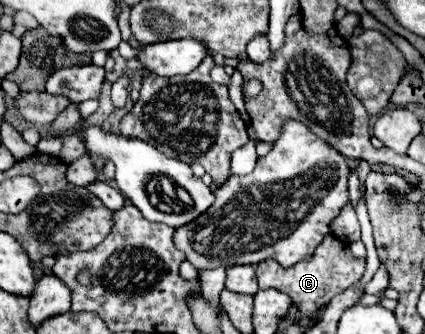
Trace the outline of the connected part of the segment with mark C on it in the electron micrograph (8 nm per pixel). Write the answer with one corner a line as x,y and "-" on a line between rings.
325,236
325,240
315,248
313,256
309,260
297,262
293,268
281,268
275,260
263,260
261,264
255,266
259,288
277,288
285,294
291,296
291,300
297,304
303,316
307,318
317,318
317,310
327,304
333,296
341,294
345,288
355,284
365,270
365,262
353,258
347,252
347,246
343,240
337,240
335,236

